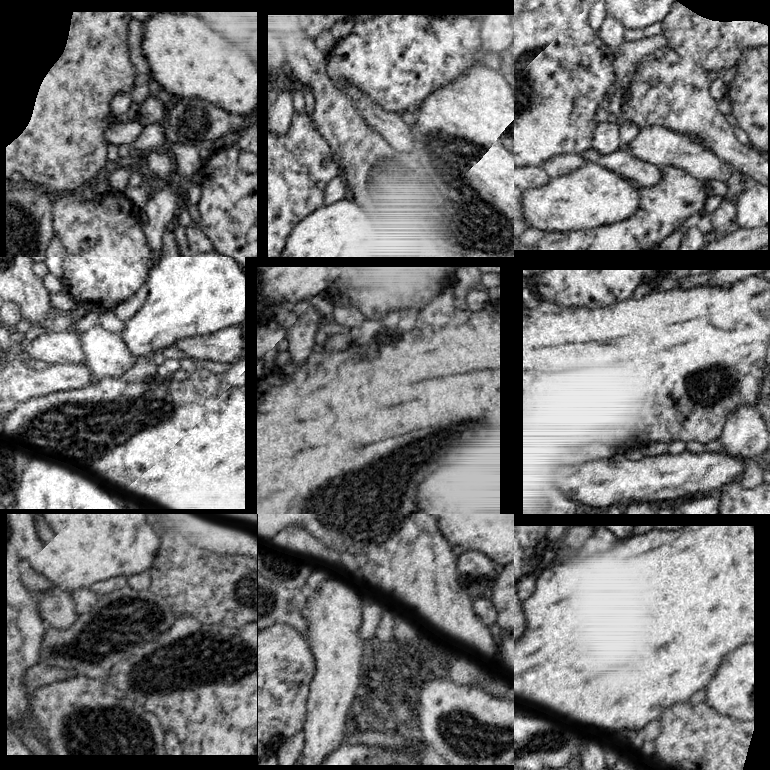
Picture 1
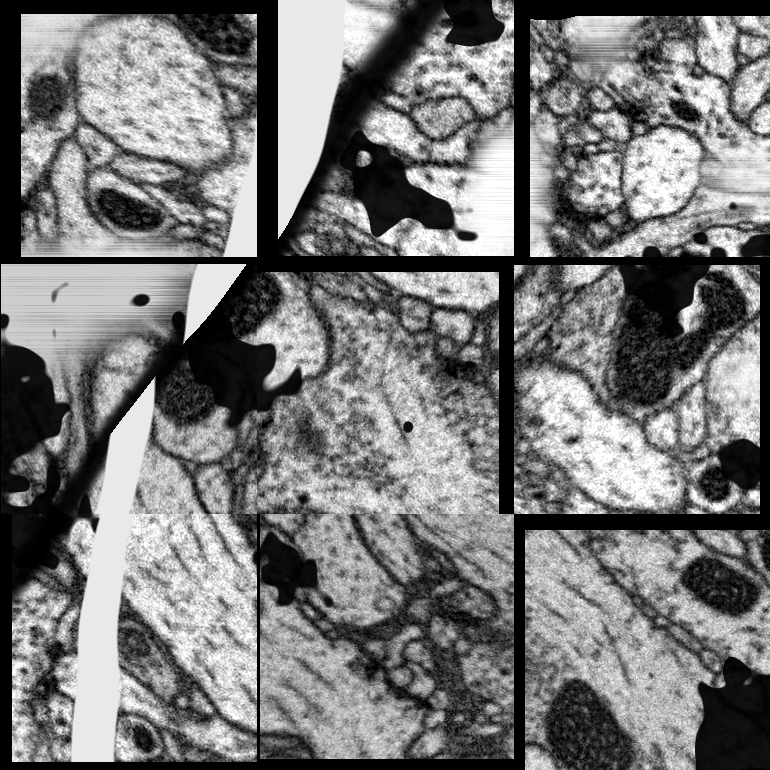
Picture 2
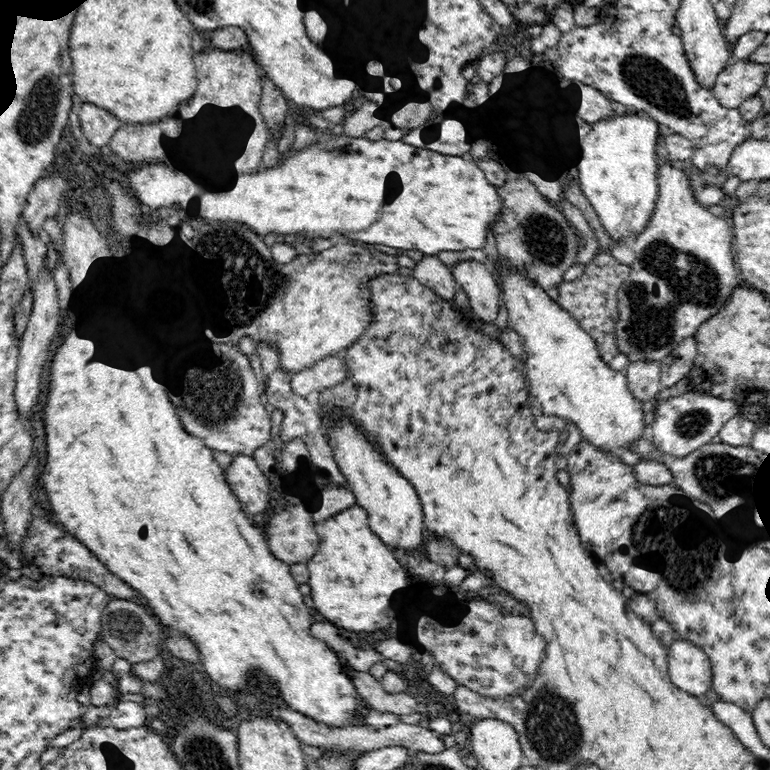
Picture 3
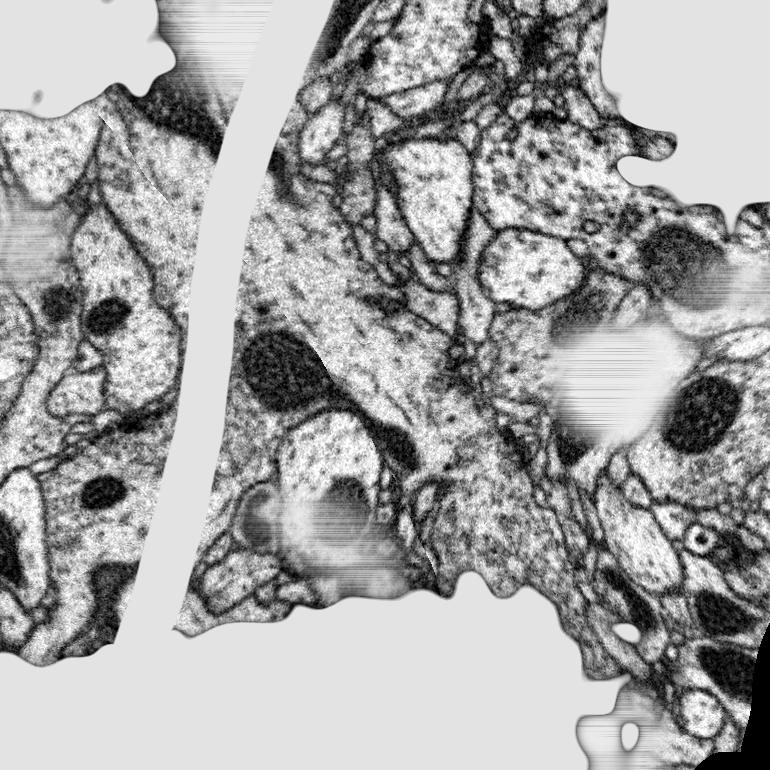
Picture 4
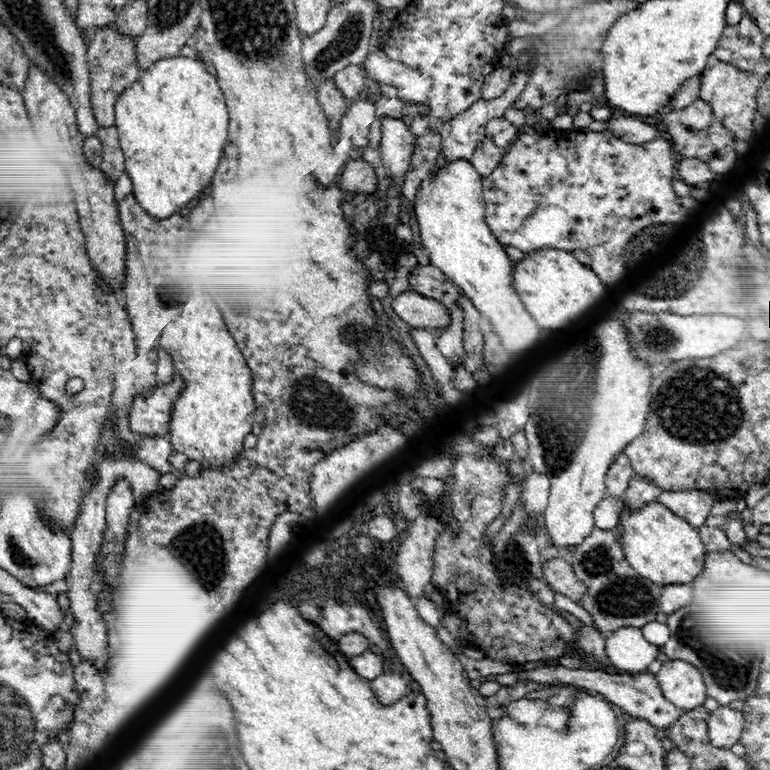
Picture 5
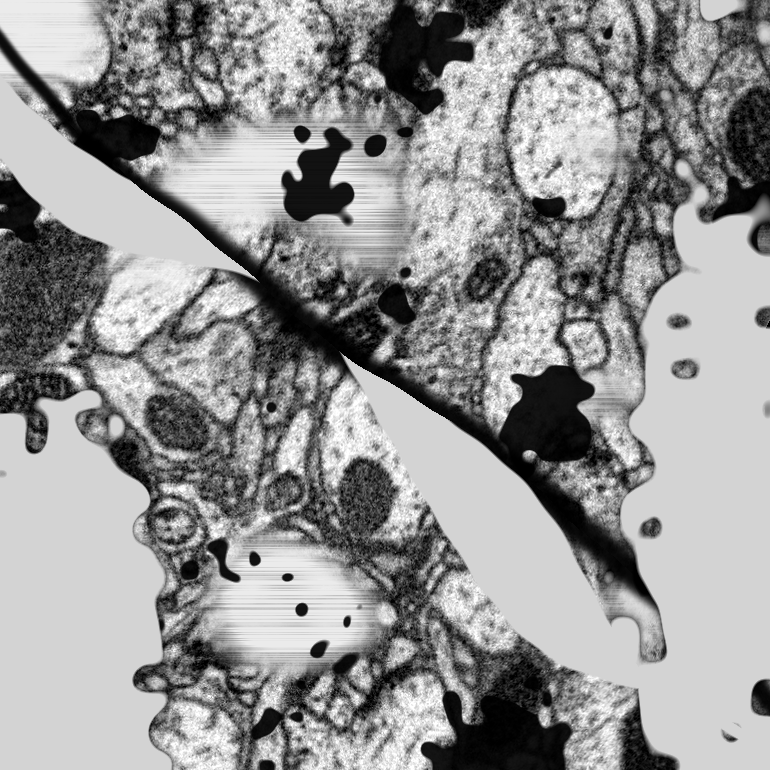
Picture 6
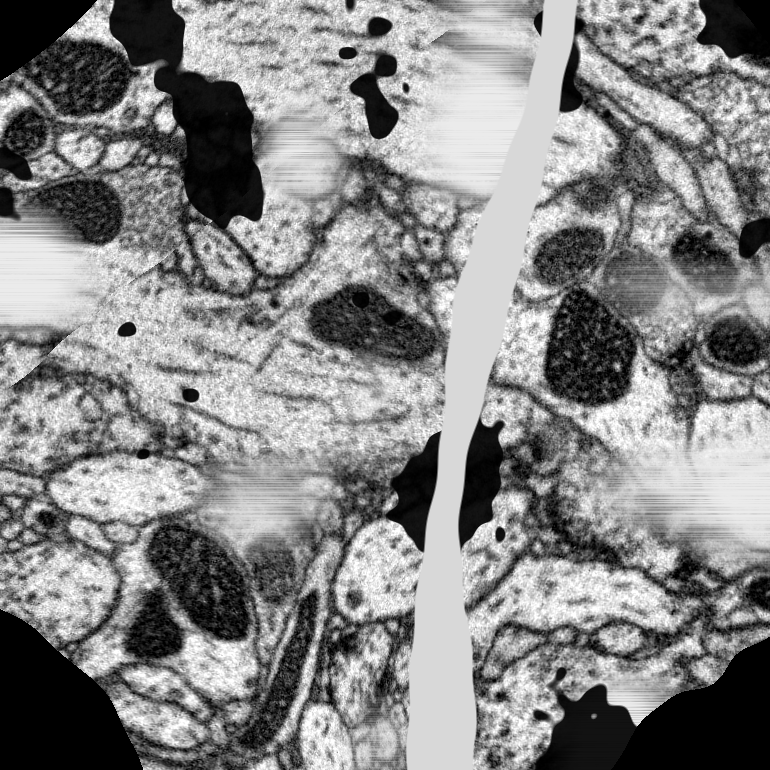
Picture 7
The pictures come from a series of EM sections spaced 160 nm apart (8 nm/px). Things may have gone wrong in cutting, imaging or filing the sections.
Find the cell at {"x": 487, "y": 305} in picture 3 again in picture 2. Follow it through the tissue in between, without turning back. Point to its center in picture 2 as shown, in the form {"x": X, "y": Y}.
{"x": 455, "y": 326}

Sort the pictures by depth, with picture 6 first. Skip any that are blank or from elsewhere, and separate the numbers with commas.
6, 5, 4, 1, 7, 2, 3

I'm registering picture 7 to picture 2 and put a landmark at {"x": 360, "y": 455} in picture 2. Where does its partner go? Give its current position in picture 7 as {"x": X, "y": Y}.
{"x": 321, "y": 357}

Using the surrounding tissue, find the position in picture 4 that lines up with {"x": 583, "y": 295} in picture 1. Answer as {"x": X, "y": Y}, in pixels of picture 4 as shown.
{"x": 552, "y": 510}

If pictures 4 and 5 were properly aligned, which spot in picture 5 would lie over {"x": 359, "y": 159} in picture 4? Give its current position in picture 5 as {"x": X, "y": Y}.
{"x": 369, "y": 156}

